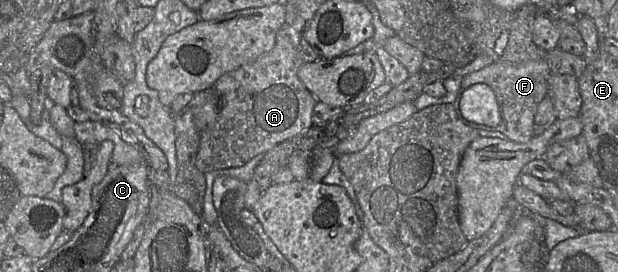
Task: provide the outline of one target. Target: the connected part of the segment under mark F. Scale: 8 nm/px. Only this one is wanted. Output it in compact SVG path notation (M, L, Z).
M536 59L520 64L512 64L509 62L492 62L482 69L465 75L461 78L460 88L467 87L471 83L485 84L493 91L500 112L500 122L497 126L488 127L484 125L477 125L475 123L462 120L458 117L464 125L476 129L486 130L490 132L500 132L507 137L507 140L517 143L526 143L534 136L534 117L539 103L547 96L547 81L550 75L550 70L545 59Z

